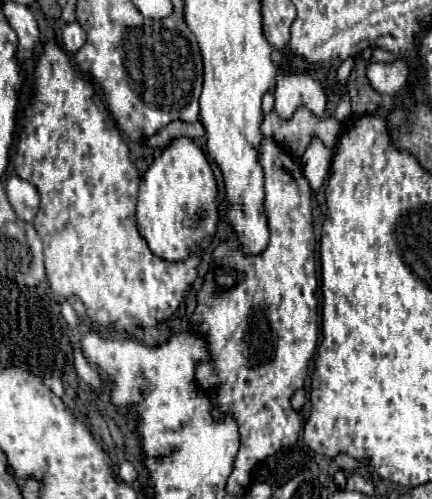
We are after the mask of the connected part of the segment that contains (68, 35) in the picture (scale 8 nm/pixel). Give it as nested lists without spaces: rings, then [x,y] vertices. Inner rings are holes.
[[[72,22],[72,24],[66,24],[64,28],[64,46],[68,52],[78,52],[86,42],[86,32],[80,28],[78,22]]]

